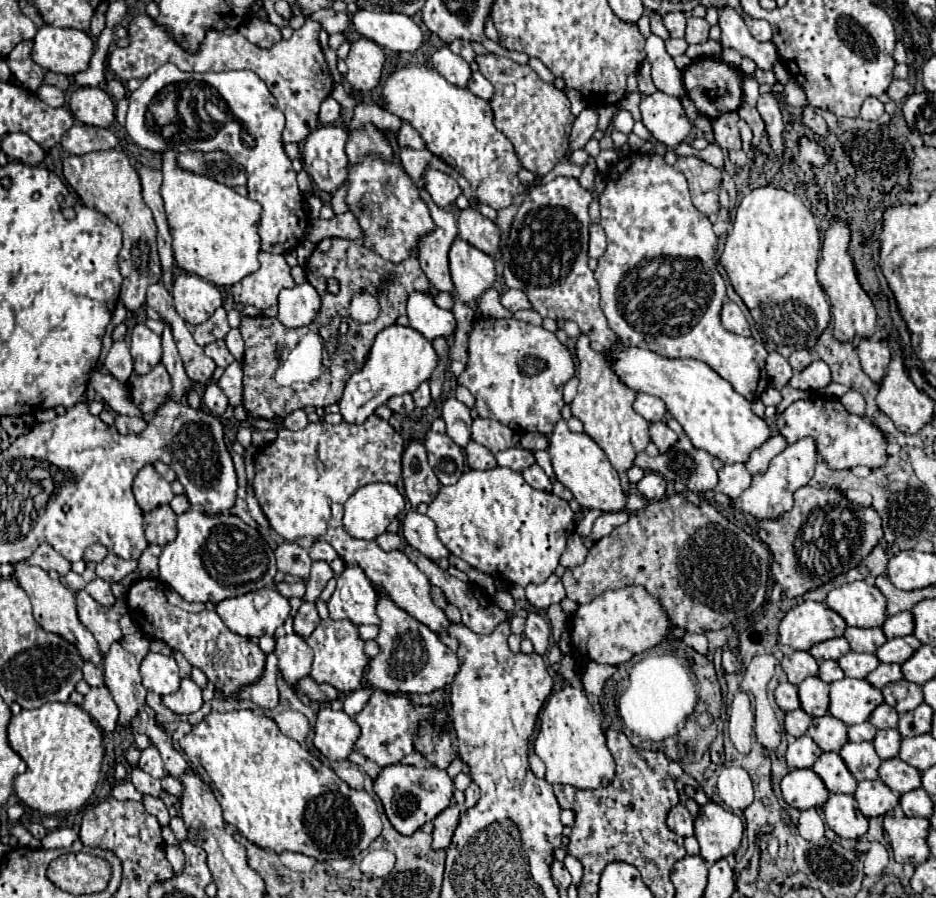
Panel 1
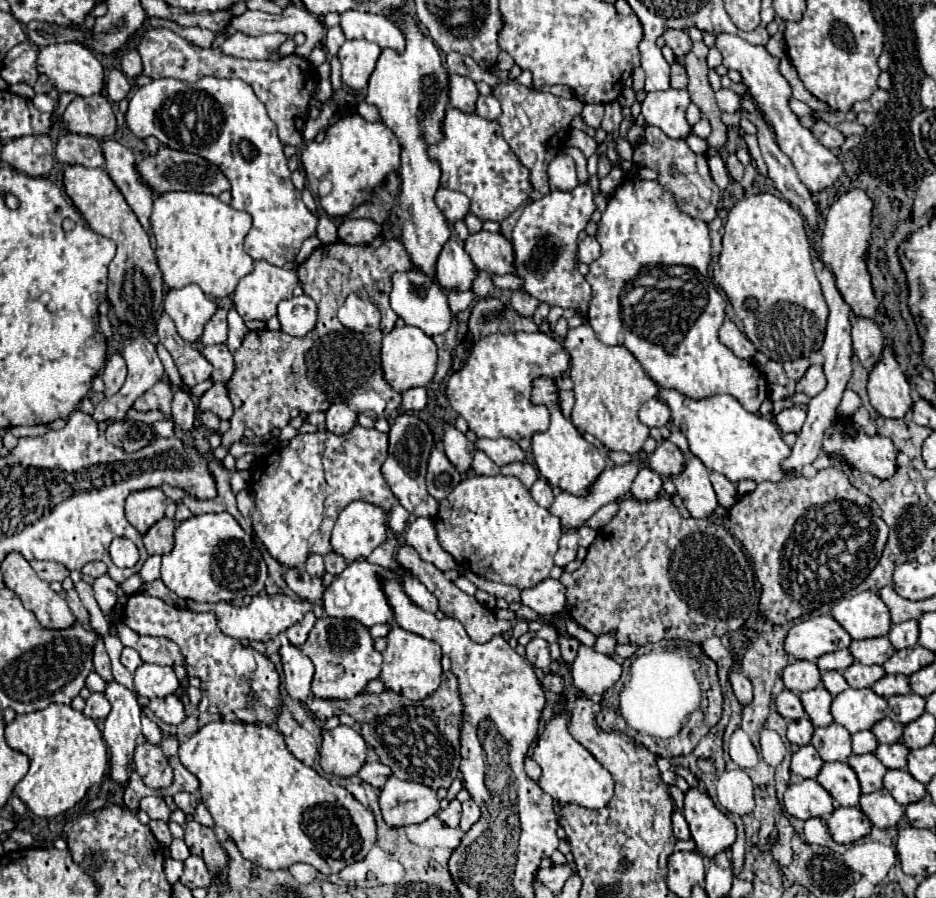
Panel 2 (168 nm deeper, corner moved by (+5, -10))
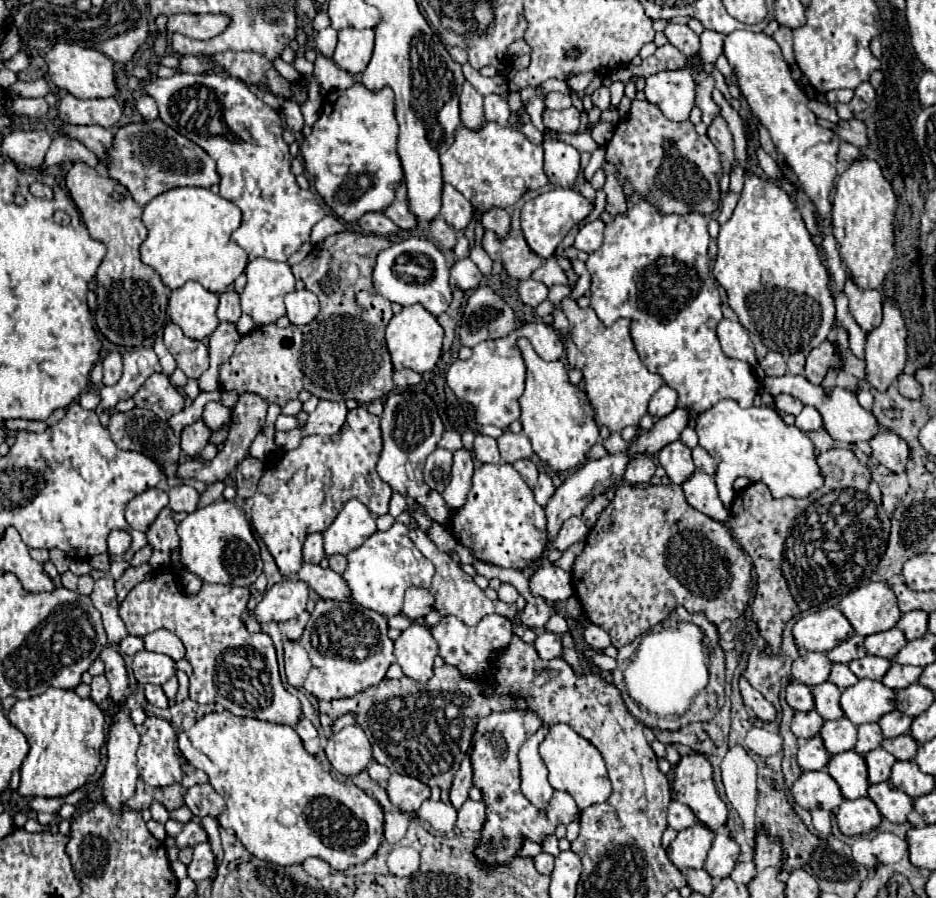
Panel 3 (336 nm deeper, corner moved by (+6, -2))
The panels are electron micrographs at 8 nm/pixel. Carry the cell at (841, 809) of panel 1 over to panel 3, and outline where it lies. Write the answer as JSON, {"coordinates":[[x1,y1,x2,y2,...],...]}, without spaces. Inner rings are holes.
{"coordinates":[[871,798,845,800,837,810,837,824,845,836,859,836,881,824,881,812]]}

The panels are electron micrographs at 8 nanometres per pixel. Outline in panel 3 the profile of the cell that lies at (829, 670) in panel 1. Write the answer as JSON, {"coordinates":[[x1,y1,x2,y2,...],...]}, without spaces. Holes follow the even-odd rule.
{"coordinates":[[833,664,829,680,831,680,833,684,837,684,839,688,849,688,849,686,853,686,853,684,859,682,859,678,849,670,847,664]]}

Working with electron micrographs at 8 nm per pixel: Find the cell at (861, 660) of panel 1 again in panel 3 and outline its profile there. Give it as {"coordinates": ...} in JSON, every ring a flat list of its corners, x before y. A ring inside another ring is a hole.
{"coordinates":[[867,654,863,660,853,660,849,664,851,672,857,678,871,678,871,680,881,680,885,676,885,672,889,670,891,662,887,658,879,658,879,656,871,656]]}

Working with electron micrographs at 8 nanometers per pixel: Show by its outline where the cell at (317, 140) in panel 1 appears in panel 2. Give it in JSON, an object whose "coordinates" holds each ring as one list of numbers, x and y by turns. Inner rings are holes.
{"coordinates":[[346,112,326,130,324,142,310,142,300,158,308,178,328,178,334,186,326,198,320,198,328,216,346,216,368,200,364,188,380,184,388,172,400,166,400,142,386,124,366,122,358,112]]}

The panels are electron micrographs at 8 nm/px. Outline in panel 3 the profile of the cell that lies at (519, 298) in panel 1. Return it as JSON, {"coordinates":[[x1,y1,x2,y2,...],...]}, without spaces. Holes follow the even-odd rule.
{"coordinates":[[523,280,519,282,519,298,527,304,527,306,537,306,543,300,547,300,547,286,543,282,537,280]]}

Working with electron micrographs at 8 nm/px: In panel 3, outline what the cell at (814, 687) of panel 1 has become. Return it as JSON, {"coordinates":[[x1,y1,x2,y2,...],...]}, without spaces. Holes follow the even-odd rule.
{"coordinates":[[823,682,819,686,813,686,815,696,815,710,823,716,823,720,841,720,845,716,839,698,841,690,833,682]]}

